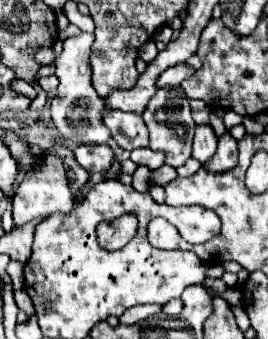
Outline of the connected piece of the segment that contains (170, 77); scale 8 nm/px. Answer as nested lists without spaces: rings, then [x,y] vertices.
[[[178,63],[172,69],[166,69],[160,79],[158,79],[158,87],[168,87],[168,85],[180,85],[186,77],[190,77],[194,73],[194,69],[188,63]]]

